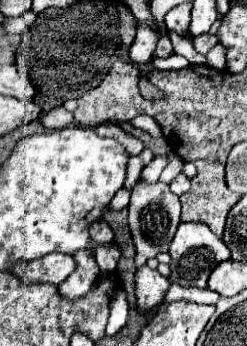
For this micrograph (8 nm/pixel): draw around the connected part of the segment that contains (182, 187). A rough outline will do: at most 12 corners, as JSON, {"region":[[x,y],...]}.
{"region":[[183,174],[169,184],[173,194],[181,196],[191,188],[191,180]]}

